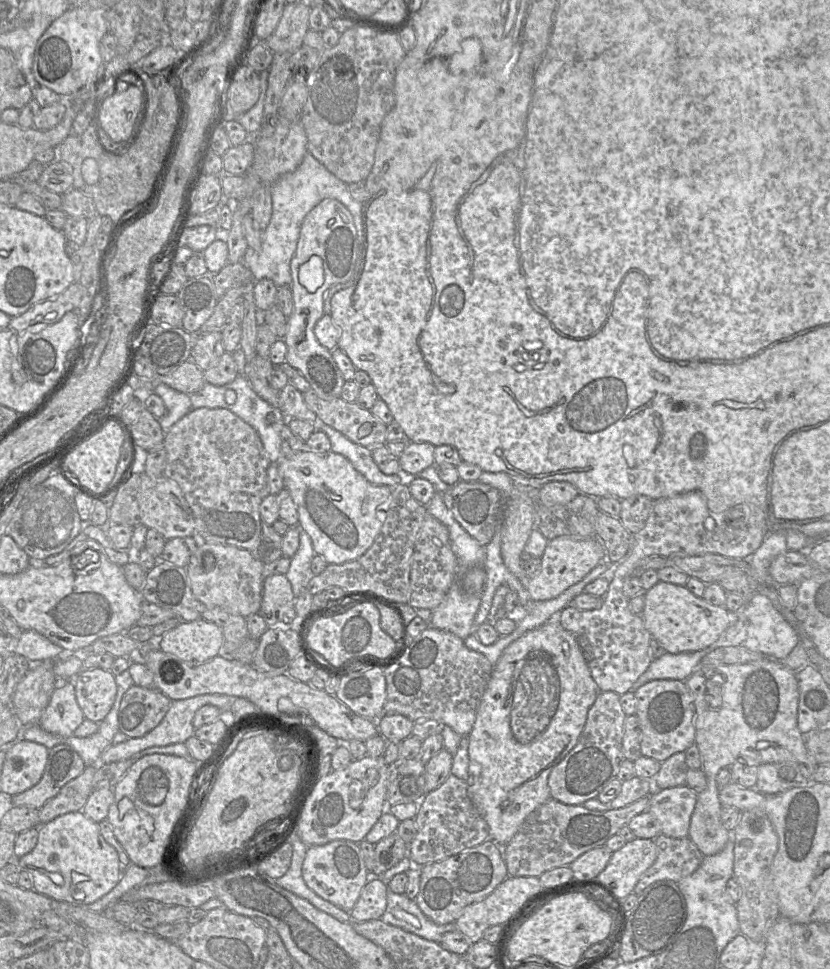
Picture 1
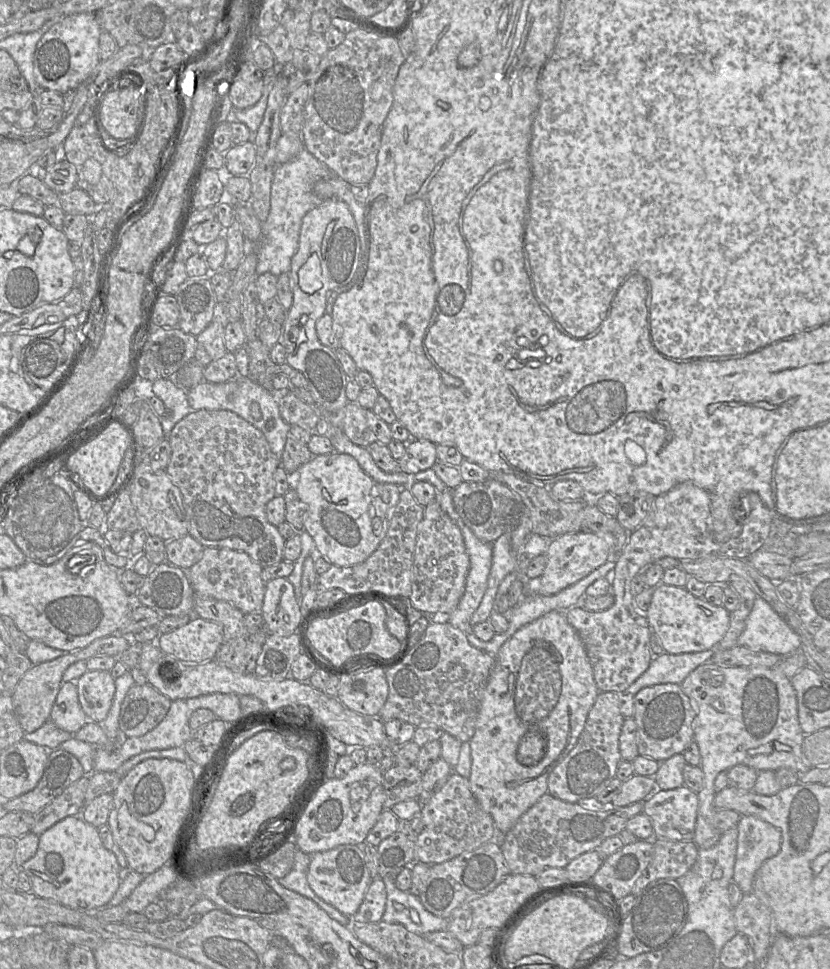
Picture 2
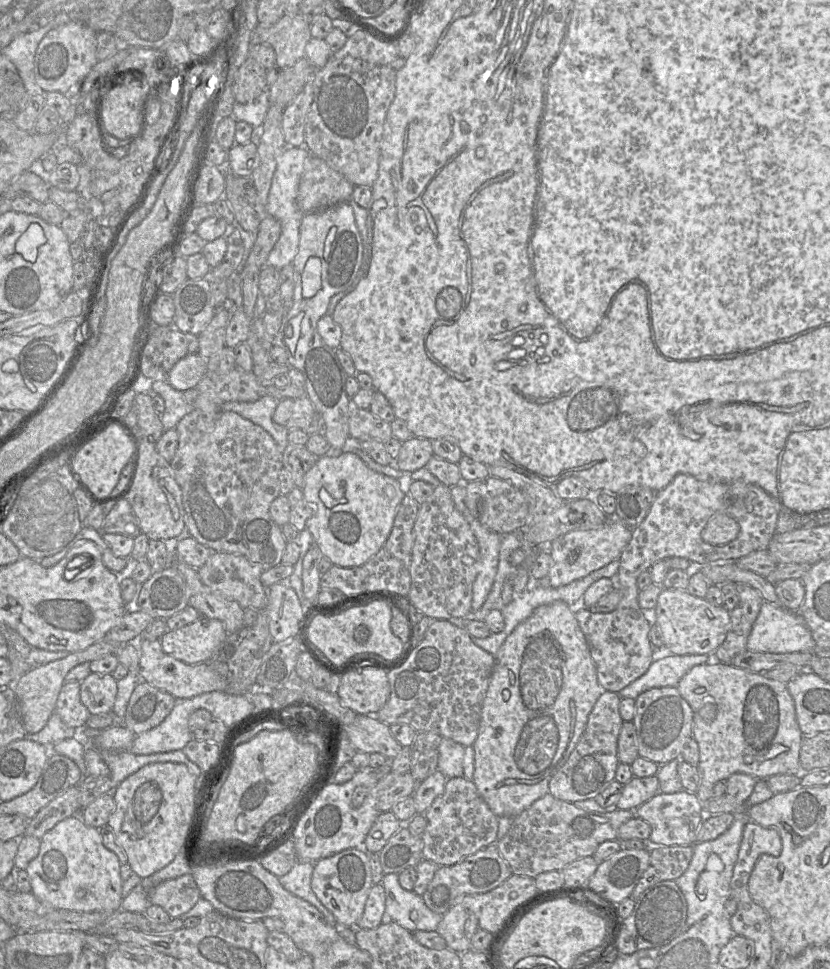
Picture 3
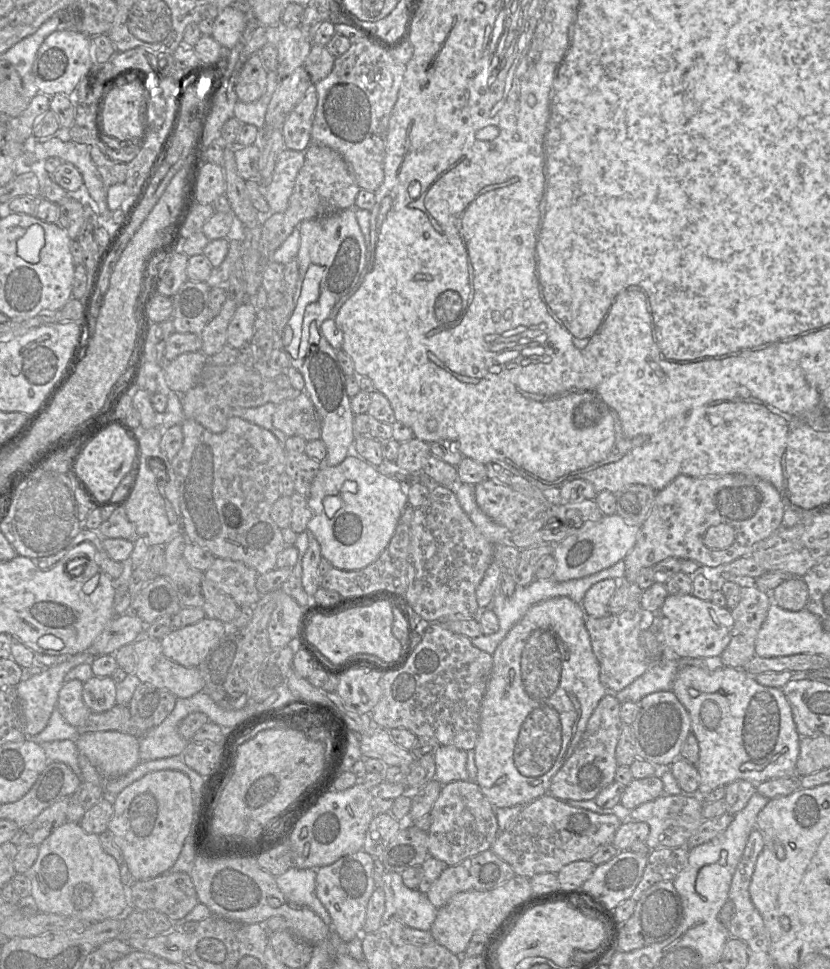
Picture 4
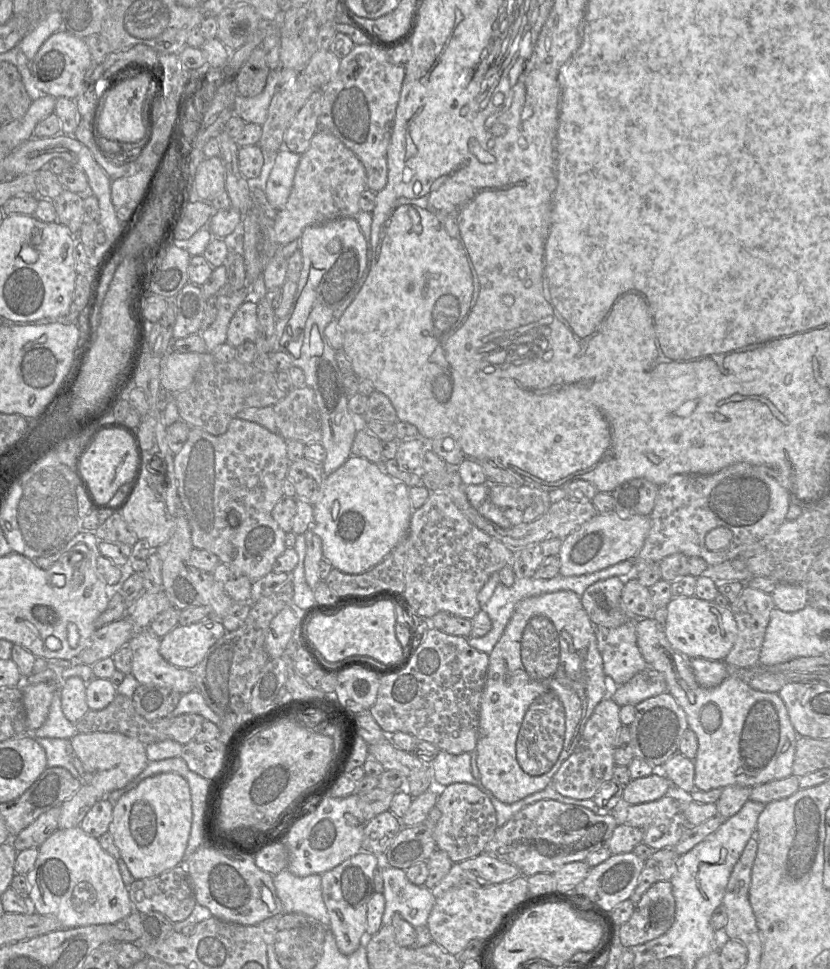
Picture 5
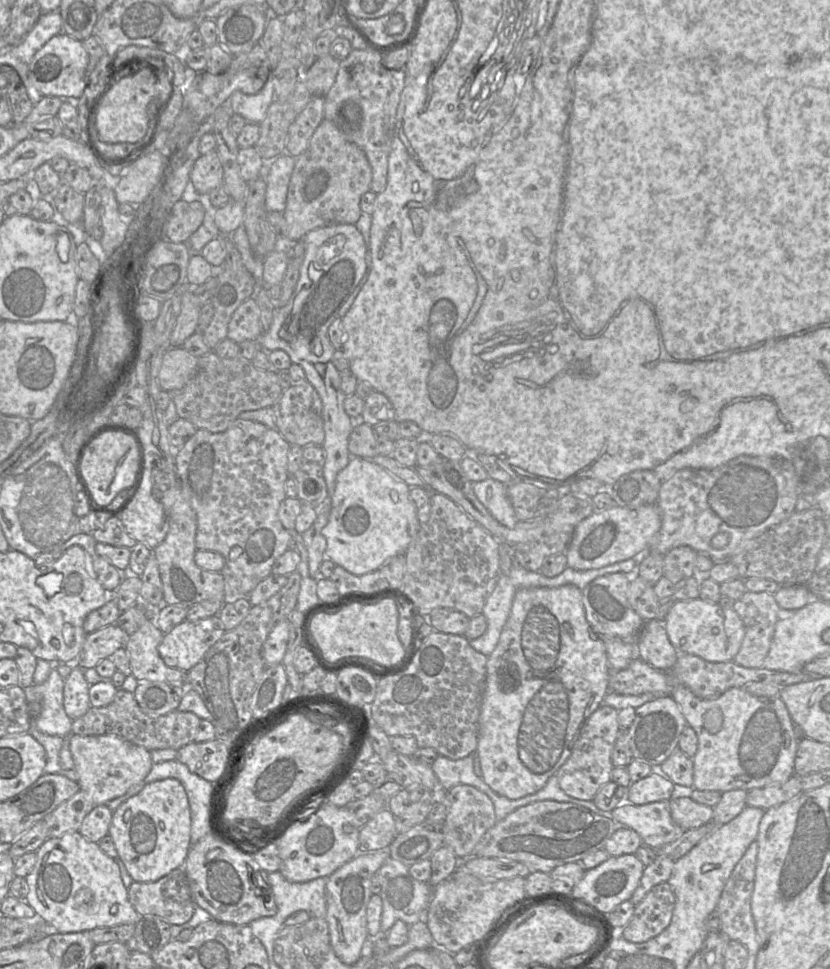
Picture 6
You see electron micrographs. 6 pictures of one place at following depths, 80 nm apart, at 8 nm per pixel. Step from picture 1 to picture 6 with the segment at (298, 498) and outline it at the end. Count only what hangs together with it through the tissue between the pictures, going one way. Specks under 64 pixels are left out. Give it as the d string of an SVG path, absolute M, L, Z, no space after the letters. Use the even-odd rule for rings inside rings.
M351 457L348 465L336 477L329 521L322 529L326 538L325 556L348 572L363 575L379 569L397 555L404 554L419 529L418 508L409 492L408 484L371 459Z

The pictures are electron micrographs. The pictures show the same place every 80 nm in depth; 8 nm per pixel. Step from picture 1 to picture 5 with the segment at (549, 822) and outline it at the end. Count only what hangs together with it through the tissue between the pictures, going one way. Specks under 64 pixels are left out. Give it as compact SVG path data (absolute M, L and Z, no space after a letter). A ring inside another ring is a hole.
M540 800L524 807L505 825L498 827L486 844L483 853L516 866L521 875L525 877L539 873L553 875L562 866L572 862L583 862L594 851L607 847L616 826L617 820L612 814L602 816L583 806L565 804L555 800Z

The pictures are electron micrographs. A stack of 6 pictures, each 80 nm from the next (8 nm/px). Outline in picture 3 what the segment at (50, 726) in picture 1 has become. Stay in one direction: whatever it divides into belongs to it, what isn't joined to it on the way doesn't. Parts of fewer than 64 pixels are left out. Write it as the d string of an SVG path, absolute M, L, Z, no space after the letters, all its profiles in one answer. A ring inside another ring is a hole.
M79 681L65 682L58 695L55 712L69 727L82 730L90 716L80 698Z

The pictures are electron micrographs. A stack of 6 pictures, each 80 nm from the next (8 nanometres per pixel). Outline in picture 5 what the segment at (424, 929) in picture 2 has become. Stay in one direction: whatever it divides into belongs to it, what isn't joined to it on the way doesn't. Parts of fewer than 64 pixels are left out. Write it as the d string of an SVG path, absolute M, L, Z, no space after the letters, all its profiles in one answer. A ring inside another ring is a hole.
M386 867L382 871L385 910L382 926L390 925L394 914L399 914L414 928L427 924L435 904L430 889L411 883L404 870Z

